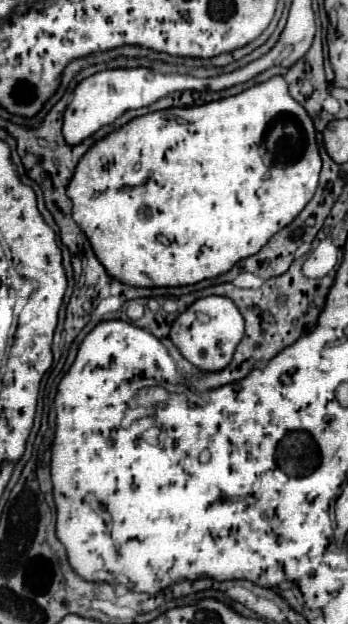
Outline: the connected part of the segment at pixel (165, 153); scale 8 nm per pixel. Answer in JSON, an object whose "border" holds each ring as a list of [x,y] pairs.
{"border":[[[276,75],[264,83],[248,87],[246,91],[220,101],[210,101],[192,107],[162,109],[132,119],[118,131],[112,131],[104,139],[96,141],[90,147],[90,151],[86,151],[86,155],[78,161],[78,167],[74,171],[66,195],[74,203],[72,219],[86,233],[94,253],[98,255],[98,261],[106,267],[106,271],[112,277],[134,287],[180,287],[180,285],[194,285],[204,279],[218,277],[230,271],[232,265],[238,263],[240,259],[256,255],[266,245],[266,241],[272,235],[276,235],[280,229],[290,225],[298,217],[298,213],[306,207],[306,203],[312,199],[318,187],[320,169],[322,169],[322,159],[314,137],[314,123],[306,113],[306,109],[296,99],[292,99],[286,81],[280,75]]]}

